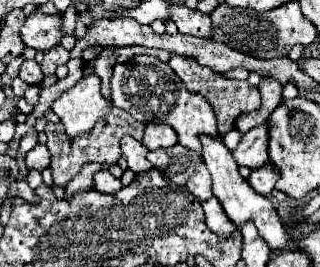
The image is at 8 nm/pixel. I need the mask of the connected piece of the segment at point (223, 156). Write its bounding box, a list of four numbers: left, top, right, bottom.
[200,135,290,251]

